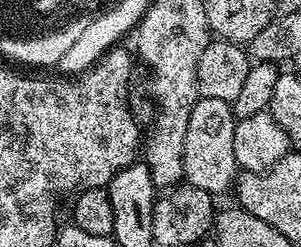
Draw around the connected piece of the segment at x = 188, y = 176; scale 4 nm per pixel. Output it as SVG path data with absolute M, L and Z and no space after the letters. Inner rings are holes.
M197 97L194 108L190 112L190 120L186 120L186 140L184 141L184 178L187 185L202 188L213 196L219 196L233 189L238 177L238 167L234 160L234 128L237 124L236 113L232 104L222 99Z

